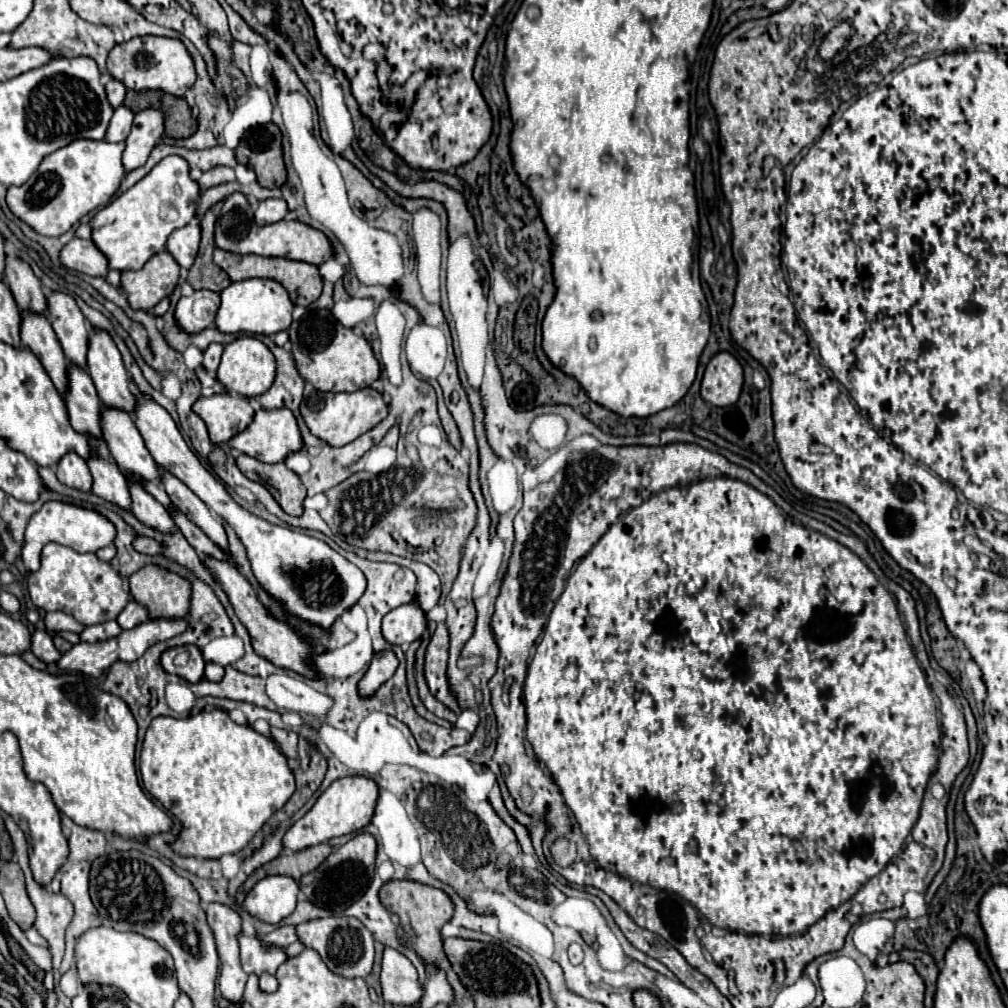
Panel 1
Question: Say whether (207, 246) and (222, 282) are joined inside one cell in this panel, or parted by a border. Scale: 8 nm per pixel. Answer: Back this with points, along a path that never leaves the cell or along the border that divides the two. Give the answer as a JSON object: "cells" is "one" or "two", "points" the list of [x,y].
{"cells":"one","points":[[210,268]]}

